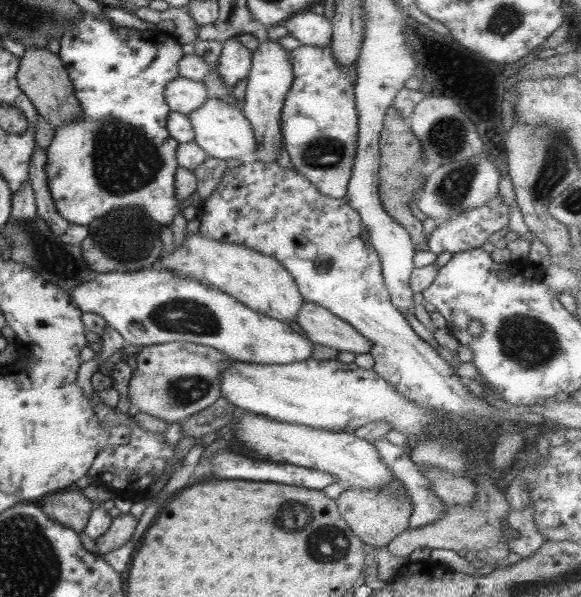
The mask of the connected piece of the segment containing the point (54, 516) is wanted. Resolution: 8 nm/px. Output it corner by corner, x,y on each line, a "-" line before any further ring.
73,487
68,492
48,495
42,511
48,519
79,534
87,526
94,507
95,504
80,489

